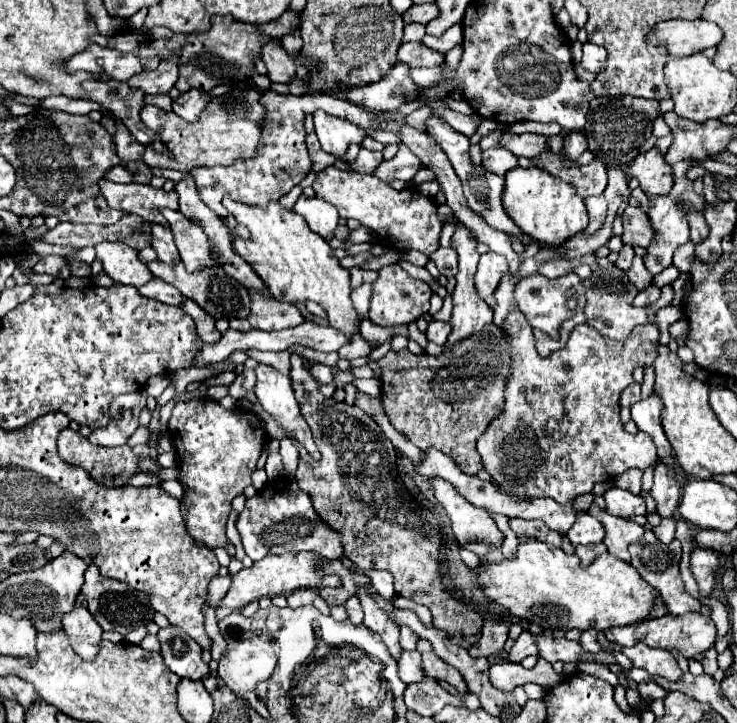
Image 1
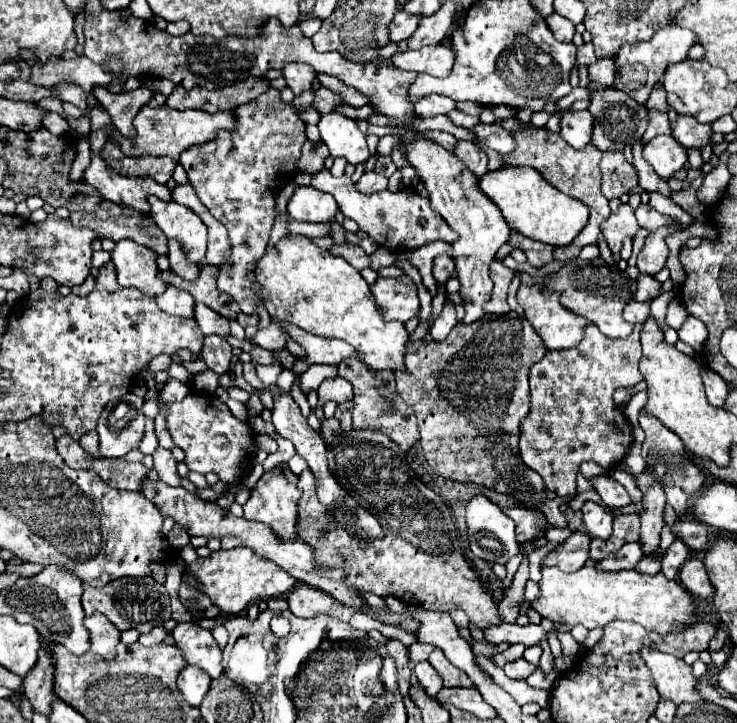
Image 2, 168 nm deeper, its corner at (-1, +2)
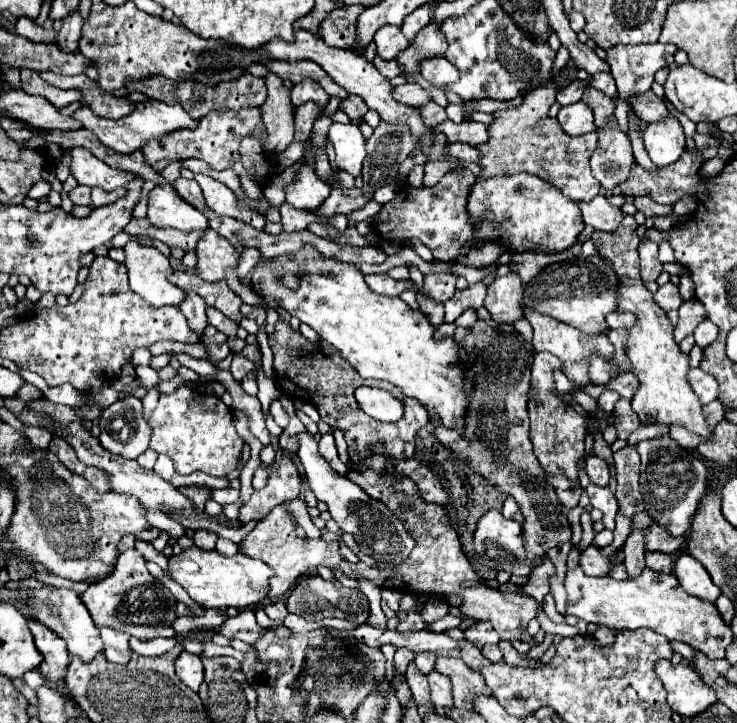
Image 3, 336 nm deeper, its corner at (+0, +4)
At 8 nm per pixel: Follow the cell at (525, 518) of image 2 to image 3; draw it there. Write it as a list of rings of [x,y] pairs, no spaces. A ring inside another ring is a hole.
[[[507,497],[507,499],[505,499],[501,513],[503,513],[503,517],[505,517],[505,519],[513,519],[513,521],[523,523],[523,515],[521,515],[521,511],[517,509],[517,503],[513,501],[513,497]]]

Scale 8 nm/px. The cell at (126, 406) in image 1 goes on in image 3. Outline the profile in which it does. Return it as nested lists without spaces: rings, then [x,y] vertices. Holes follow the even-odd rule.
[[[125,397],[105,407],[99,417],[99,443],[103,449],[127,459],[137,459],[149,449],[151,429],[143,419],[143,407],[137,397]]]

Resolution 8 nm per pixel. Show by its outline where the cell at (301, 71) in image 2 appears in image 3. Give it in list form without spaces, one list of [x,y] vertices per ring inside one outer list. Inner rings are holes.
[[[303,79],[303,81],[299,81],[299,83],[293,85],[293,89],[291,89],[291,103],[295,107],[299,107],[299,105],[303,105],[307,101],[315,101],[317,105],[325,107],[327,101],[329,101],[329,95],[315,81]]]

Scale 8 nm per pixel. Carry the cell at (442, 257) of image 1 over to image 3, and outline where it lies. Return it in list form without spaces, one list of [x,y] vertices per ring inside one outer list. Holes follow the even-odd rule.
[[[435,273],[425,277],[425,293],[437,301],[447,301],[455,293],[455,277],[451,273]]]

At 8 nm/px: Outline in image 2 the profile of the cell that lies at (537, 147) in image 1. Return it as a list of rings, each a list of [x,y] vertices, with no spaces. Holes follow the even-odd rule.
[[[478,123],[478,127],[472,127],[470,129],[476,139],[480,143],[484,143],[486,147],[506,155],[506,153],[512,153],[516,149],[516,141],[514,141],[514,135],[506,129],[502,129],[498,123],[492,123],[492,125],[484,125],[484,123]]]

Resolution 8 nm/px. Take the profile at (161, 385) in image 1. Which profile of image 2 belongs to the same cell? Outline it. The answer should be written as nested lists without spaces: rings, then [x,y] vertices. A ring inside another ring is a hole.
[[[196,305],[194,313],[196,313],[196,321],[198,321],[198,325],[200,325],[200,329],[202,329],[204,335],[212,335],[212,333],[222,335],[222,337],[230,335],[228,319],[222,317],[222,315],[218,315],[218,313],[212,311],[210,307],[206,307],[206,305]]]

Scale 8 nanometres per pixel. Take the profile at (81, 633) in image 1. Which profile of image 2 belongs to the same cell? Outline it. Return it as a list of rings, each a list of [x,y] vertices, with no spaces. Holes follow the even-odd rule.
[[[94,613],[92,617],[86,617],[84,625],[90,631],[90,639],[92,639],[90,651],[104,659],[114,659],[118,655],[116,645],[120,643],[120,631],[106,617],[98,613]]]

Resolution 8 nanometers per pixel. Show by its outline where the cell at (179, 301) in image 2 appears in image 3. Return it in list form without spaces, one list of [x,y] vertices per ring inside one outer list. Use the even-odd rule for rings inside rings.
[[[187,291],[185,293],[185,299],[177,307],[185,315],[189,327],[195,333],[203,333],[203,329],[207,327],[207,317],[205,317],[205,307],[207,305],[205,305],[205,301],[201,297],[197,297],[197,293]]]

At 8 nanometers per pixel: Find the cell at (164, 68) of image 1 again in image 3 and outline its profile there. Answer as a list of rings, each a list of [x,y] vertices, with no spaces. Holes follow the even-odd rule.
[[[41,73],[41,77],[51,83],[57,85],[61,89],[71,89],[71,87],[79,87],[83,93],[83,101],[91,107],[93,113],[107,117],[107,119],[123,119],[127,117],[135,103],[129,97],[115,97],[111,93],[105,93],[99,89],[99,85],[95,81],[91,81],[87,75],[73,75],[73,77],[65,77],[65,75],[55,75],[55,73]]]

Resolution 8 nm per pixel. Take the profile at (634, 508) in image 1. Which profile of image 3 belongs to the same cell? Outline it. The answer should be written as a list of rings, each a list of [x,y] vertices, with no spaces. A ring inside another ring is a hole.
[[[587,457],[587,475],[591,483],[597,483],[599,487],[609,485],[609,467],[601,457]]]

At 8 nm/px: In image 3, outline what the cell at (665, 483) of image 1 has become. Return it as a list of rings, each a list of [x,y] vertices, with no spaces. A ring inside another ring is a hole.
[[[635,529],[627,543],[623,545],[625,551],[625,567],[629,577],[635,577],[645,569],[645,529]]]

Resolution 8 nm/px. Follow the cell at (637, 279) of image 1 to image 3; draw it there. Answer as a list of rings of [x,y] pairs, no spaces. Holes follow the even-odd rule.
[[[665,283],[657,289],[657,293],[653,295],[653,299],[657,301],[657,305],[663,309],[663,311],[669,311],[669,309],[679,309],[679,305],[683,303],[681,295],[677,293],[677,287],[673,283]]]

